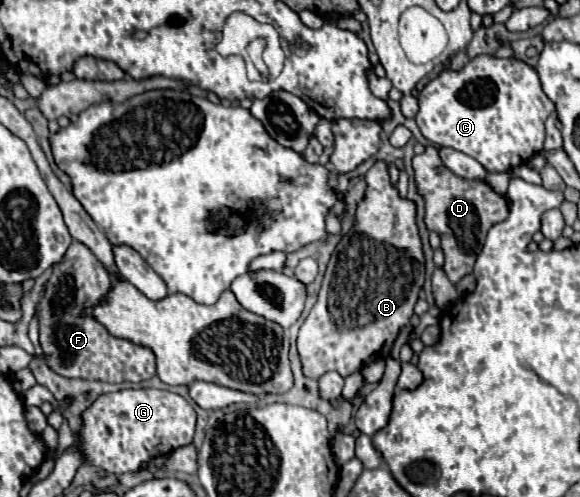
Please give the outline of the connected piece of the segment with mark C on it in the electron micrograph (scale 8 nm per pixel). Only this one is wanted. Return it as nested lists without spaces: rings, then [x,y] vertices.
[[[479,55],[471,59],[461,71],[443,71],[419,93],[419,113],[415,117],[421,133],[435,147],[451,147],[479,161],[489,173],[505,173],[523,163],[543,149],[545,119],[553,113],[553,103],[541,89],[535,69],[509,59],[495,59],[491,55]]]

